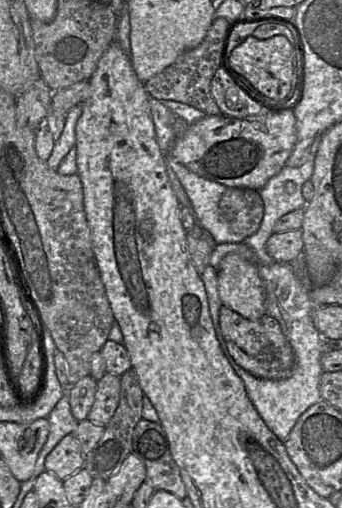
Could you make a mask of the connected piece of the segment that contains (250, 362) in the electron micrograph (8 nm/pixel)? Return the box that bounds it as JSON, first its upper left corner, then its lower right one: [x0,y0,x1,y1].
[219,304,295,380]

